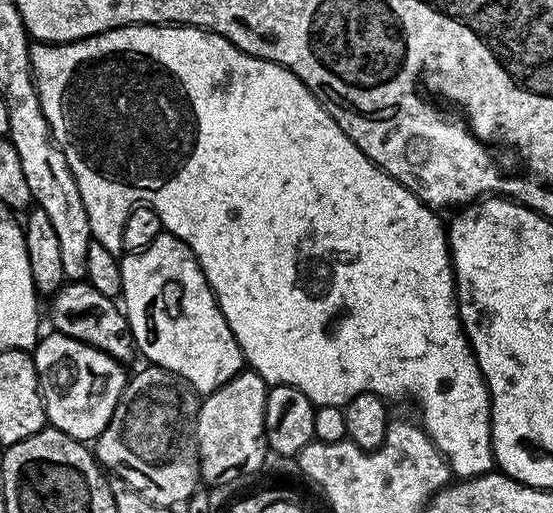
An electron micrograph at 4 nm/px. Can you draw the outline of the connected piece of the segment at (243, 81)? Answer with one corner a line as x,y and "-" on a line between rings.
133,25
131,27
117,27
114,31
104,31
101,35
91,35
85,39
79,39
73,43
42,43
37,42
30,51
32,57
32,80
36,82
36,92
38,101
42,105
42,113
48,122
48,128
52,131
52,140
60,148
60,152
66,157
70,173
74,173
74,181
78,181
78,193
82,193
84,204
86,205
86,217
90,217
90,229
95,242
102,245
102,249
110,249
116,253
121,250
122,229
126,225
126,217
132,212
132,208
137,205
153,207
160,218
161,228
167,234
181,239
196,254
198,265
210,285
210,289
216,294
218,305
222,309
222,317
226,317
226,325
230,325
230,333
238,341
238,345
244,354
244,362
251,370
256,371
269,385
279,385
281,387
293,387
302,393
314,405
322,407
343,407
345,403
351,401
358,393
374,393
381,397
388,395
409,395
414,402
420,406
419,422
428,433
428,438
439,451
445,455
452,474
457,480
476,478
479,475
491,472
494,467
494,456
492,453
492,401
488,398
488,386
484,380
480,367
476,364
476,358
472,352
472,347
468,343
468,337
464,333
464,327
460,323
460,314
456,308
456,278
452,276
452,256
448,253
448,233
445,224
440,224
440,219
435,210
423,203
409,187
401,185
394,177
390,177
326,113
319,101
310,93
310,89
290,69
286,69
277,63
271,63
265,59
259,59
253,55
246,54
242,49
238,49
226,37
222,37
216,31
206,31
203,27
189,27
187,25

